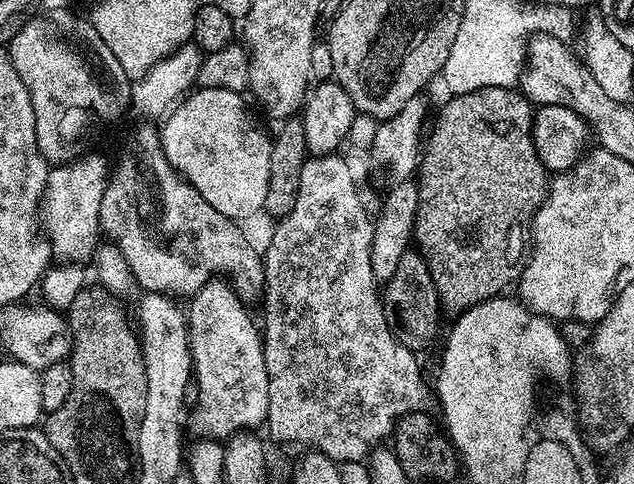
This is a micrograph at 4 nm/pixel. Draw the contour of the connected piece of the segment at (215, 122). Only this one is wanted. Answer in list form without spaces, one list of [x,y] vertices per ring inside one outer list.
[[[200,88],[168,115],[162,129],[165,156],[205,200],[235,220],[263,211],[269,186],[272,138],[250,114],[242,94],[227,89]]]

